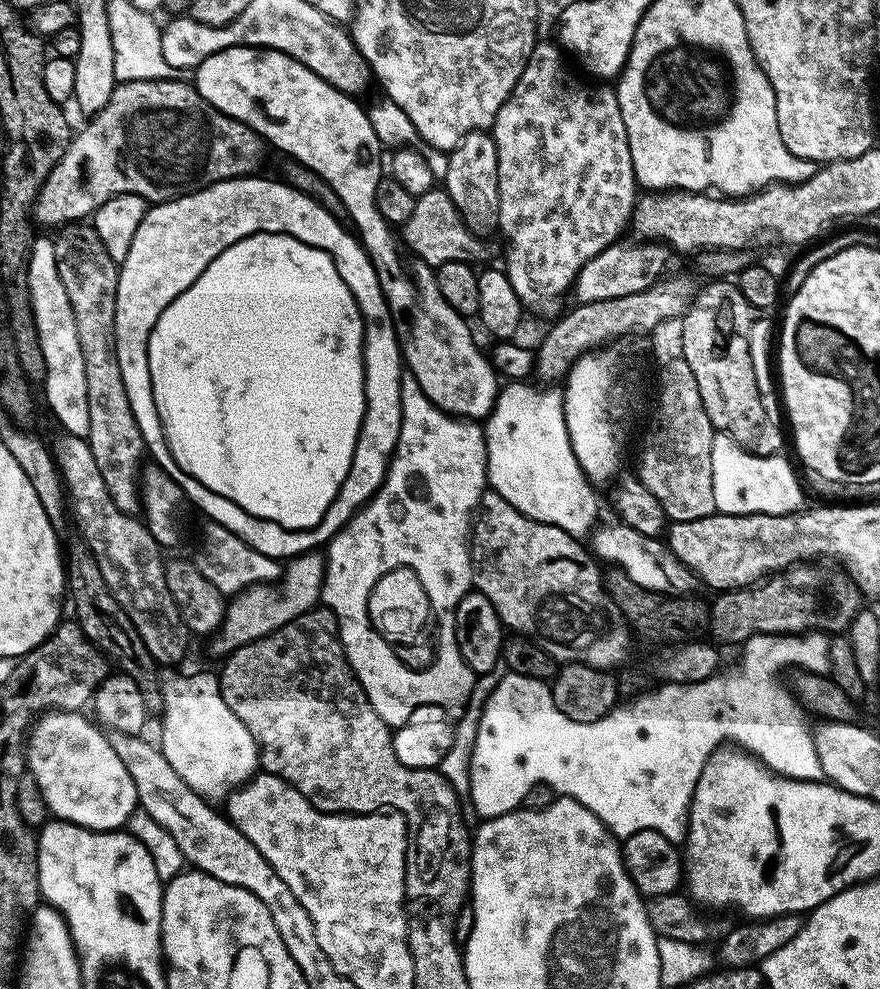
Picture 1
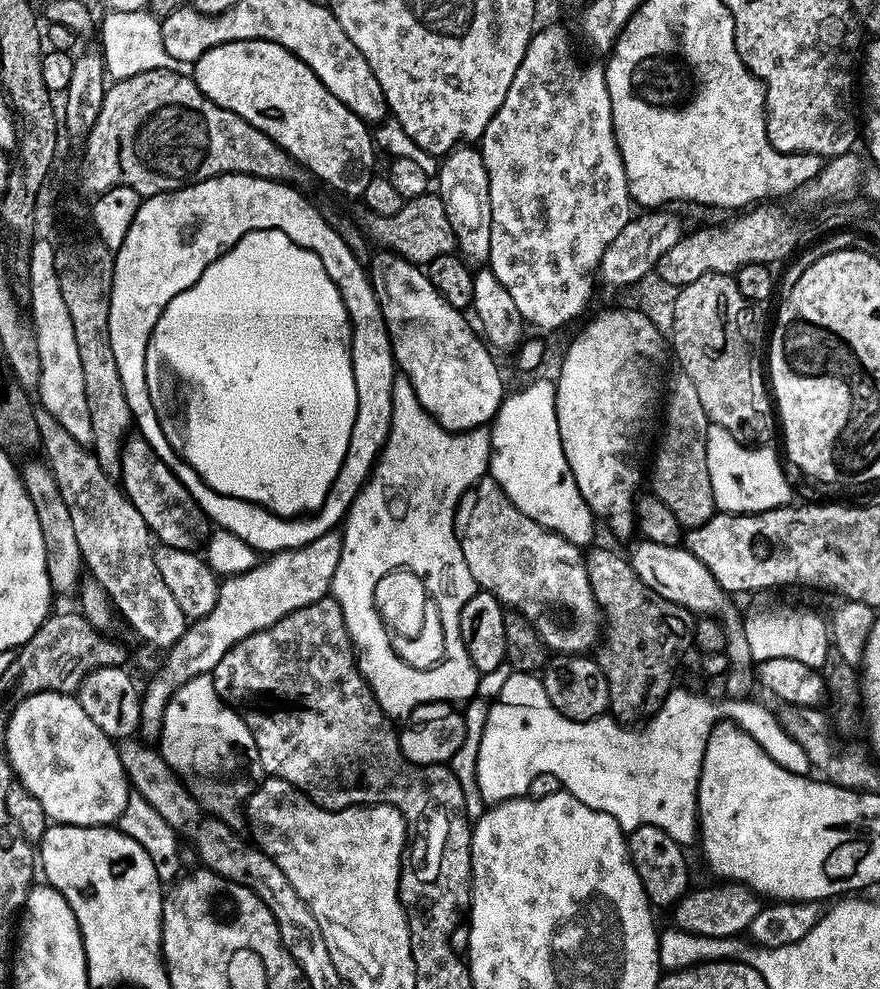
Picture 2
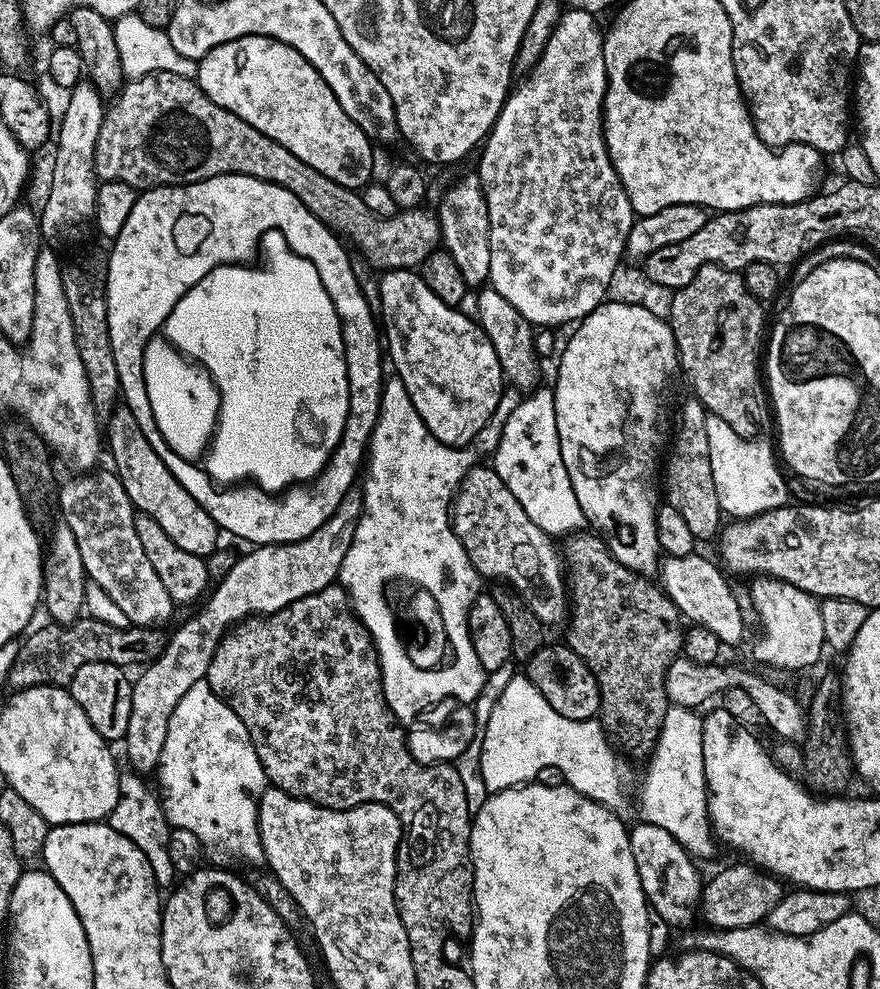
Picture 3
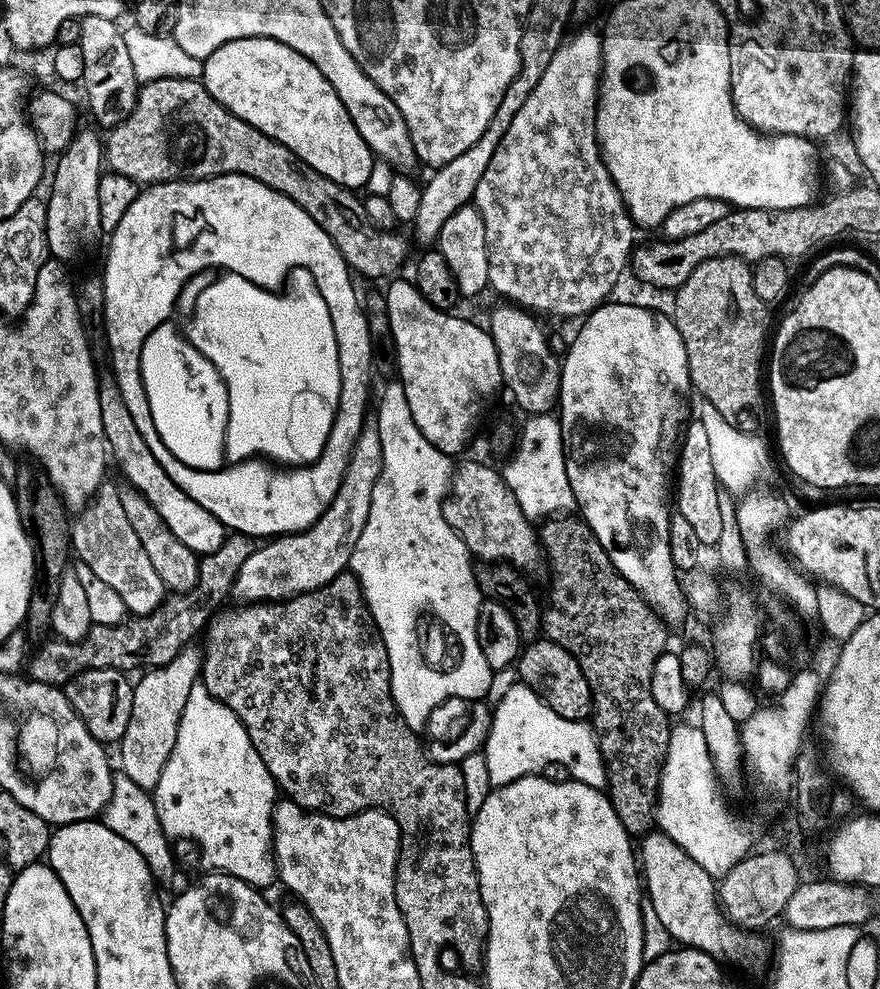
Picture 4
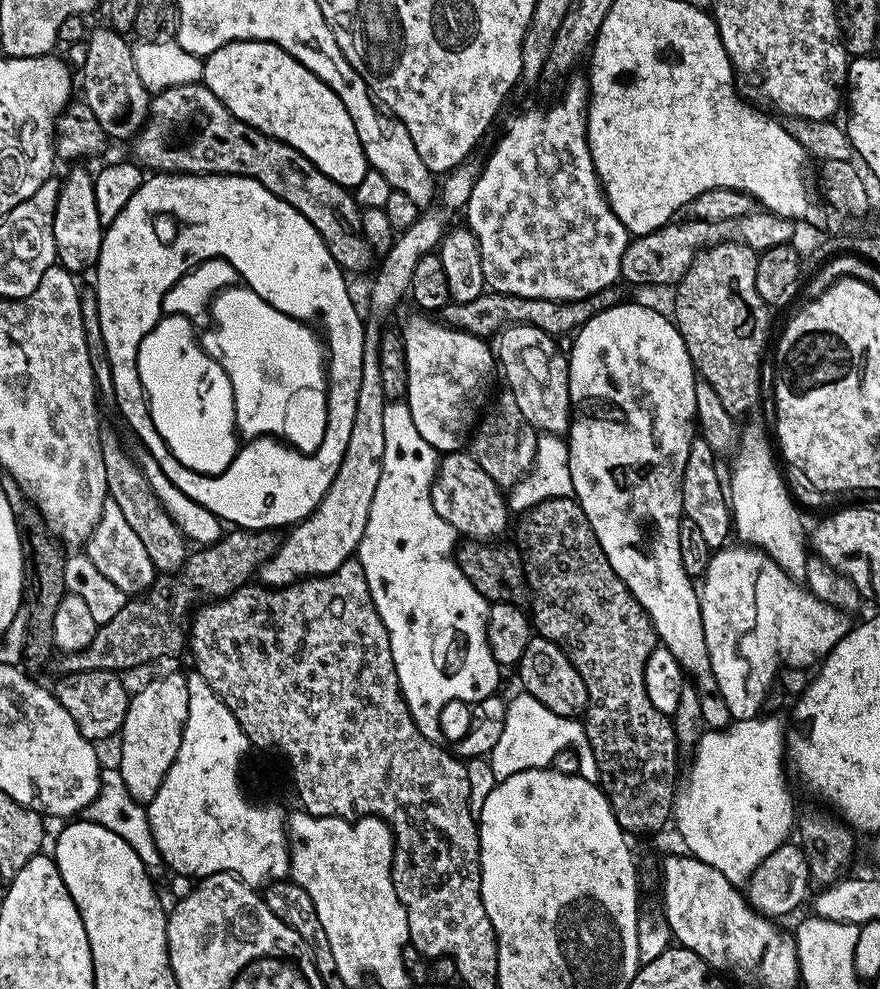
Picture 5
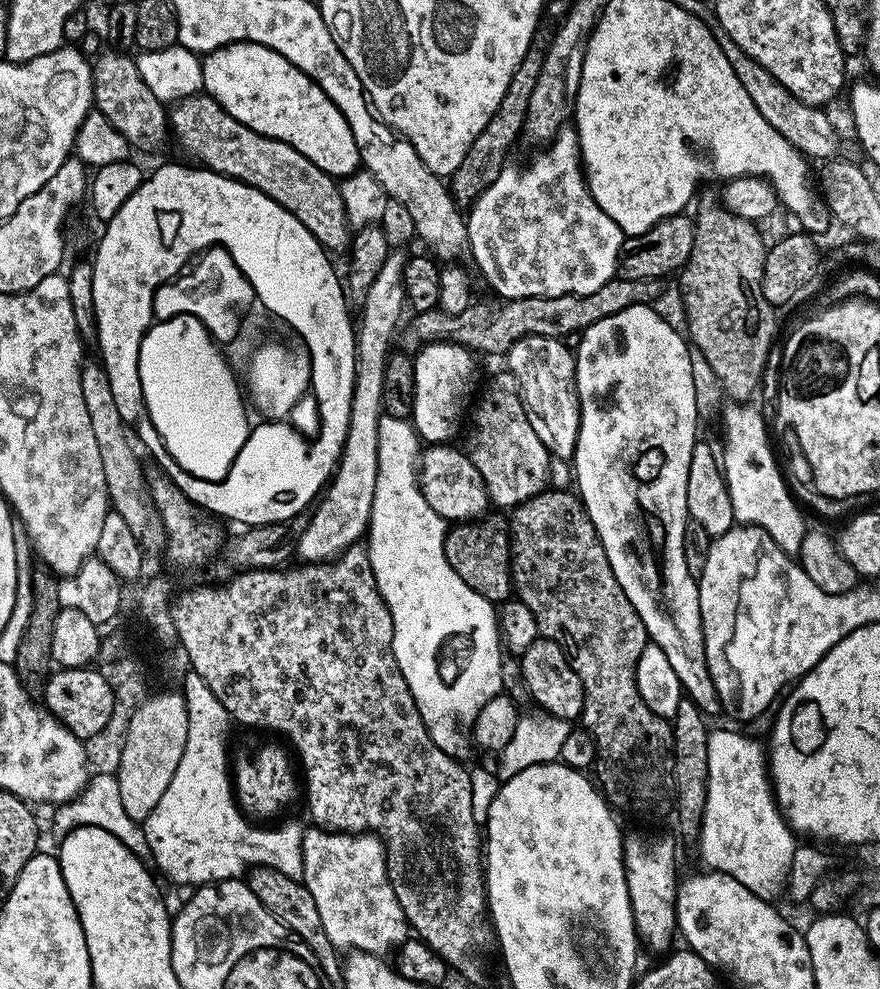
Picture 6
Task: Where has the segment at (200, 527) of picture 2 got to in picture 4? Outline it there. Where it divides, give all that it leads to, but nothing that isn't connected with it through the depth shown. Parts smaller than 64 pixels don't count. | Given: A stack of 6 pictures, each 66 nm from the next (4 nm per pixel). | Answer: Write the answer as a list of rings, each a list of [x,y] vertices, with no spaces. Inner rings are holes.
[[[101,371],[98,376],[99,405],[102,413],[104,439],[114,464],[118,464],[125,480],[131,487],[138,489],[143,497],[158,511],[176,538],[199,557],[216,552],[227,538],[228,530],[220,519],[214,518],[205,507],[194,502],[165,472],[158,462],[155,449],[146,443],[134,420],[126,409],[121,388],[116,382],[115,373]]]

